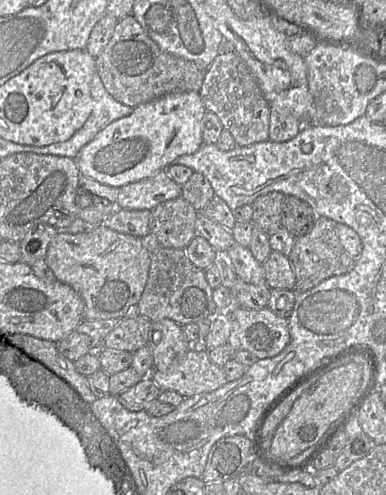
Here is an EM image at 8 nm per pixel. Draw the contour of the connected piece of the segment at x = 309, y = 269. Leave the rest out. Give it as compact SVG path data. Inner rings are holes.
M317 217L308 233L295 238L289 260L295 273L296 294L312 289L327 278L347 273L354 267L356 258L351 257L341 245L337 224L340 223L327 217Z

